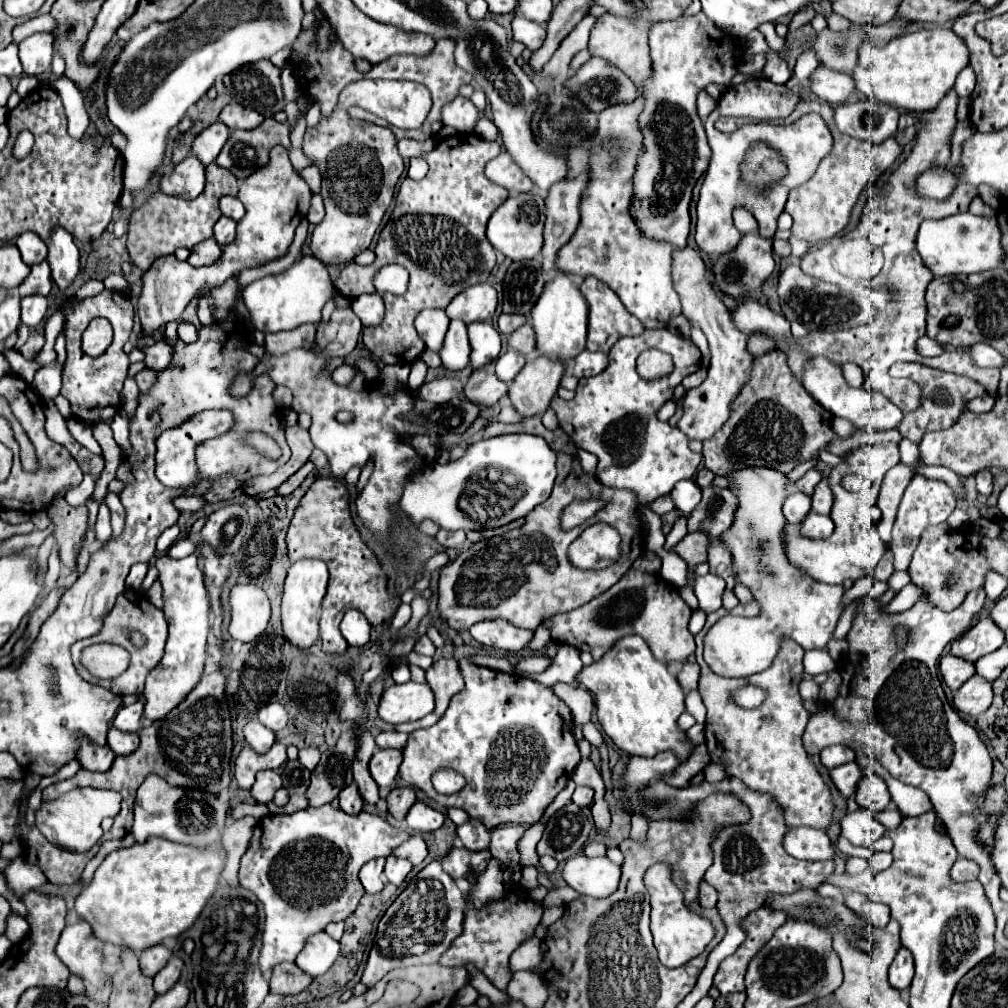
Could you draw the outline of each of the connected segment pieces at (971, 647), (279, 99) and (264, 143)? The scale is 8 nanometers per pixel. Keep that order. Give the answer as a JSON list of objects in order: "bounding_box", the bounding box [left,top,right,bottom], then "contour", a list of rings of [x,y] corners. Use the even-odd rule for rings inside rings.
[{"bounding_box":[950,619,1004,663],"contour":[[[980,619],[972,629],[952,643],[950,655],[976,663],[980,657],[1004,645],[1004,631],[992,619]]]},{"bounding_box":[230,61,284,117],"contour":[[[270,61],[244,65],[230,75],[230,95],[236,103],[258,111],[264,117],[284,109],[284,93],[280,83],[280,69]]]},{"bounding_box":[216,119,290,179],"contour":[[[264,119],[256,129],[250,131],[232,131],[216,163],[232,171],[238,179],[246,179],[258,167],[268,163],[268,155],[274,145],[284,145],[290,149],[288,135],[288,125],[274,119]]]}]

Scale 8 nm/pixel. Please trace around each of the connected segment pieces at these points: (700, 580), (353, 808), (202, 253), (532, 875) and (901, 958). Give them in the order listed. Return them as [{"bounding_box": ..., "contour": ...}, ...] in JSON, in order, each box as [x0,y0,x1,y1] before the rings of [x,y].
[{"bounding_box":[694,573,726,613],"contour":[[[712,573],[704,577],[694,577],[694,593],[698,597],[700,609],[706,613],[712,613],[722,607],[722,593],[726,589],[726,583],[722,577],[716,577]]]},{"bounding_box":[338,783,364,815],"contour":[[[354,783],[348,785],[346,789],[342,789],[338,799],[340,799],[340,809],[344,813],[350,813],[350,815],[358,815],[362,811],[362,807],[364,807],[364,799],[360,797],[358,787]]]},{"bounding_box":[188,239,222,267],"contour":[[[208,239],[208,241],[202,241],[198,243],[192,251],[190,251],[190,257],[188,257],[188,263],[194,265],[194,267],[202,267],[202,265],[212,265],[218,257],[220,257],[222,249],[220,245],[214,241],[214,239]]]},{"bounding_box":[520,867,538,889],"contour":[[[524,867],[522,869],[522,881],[520,881],[524,887],[532,889],[532,887],[538,887],[538,871],[534,867]]]},{"bounding_box":[890,947,914,991],"contour":[[[900,947],[892,967],[890,967],[890,985],[898,991],[902,989],[908,989],[910,983],[912,983],[912,977],[914,977],[914,961],[912,961],[912,955],[910,951],[906,951],[904,947]]]}]

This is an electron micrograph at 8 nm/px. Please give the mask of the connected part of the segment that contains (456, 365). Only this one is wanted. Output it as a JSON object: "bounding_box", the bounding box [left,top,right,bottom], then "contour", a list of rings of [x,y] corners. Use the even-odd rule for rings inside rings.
{"bounding_box":[440,319,470,371],"contour":[[[458,319],[450,321],[450,329],[440,349],[440,359],[442,359],[442,367],[450,371],[464,369],[470,361],[470,343],[468,343],[466,325],[460,323]]]}

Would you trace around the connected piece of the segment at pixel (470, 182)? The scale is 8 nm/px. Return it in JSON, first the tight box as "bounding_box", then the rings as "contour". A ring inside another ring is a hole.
{"bounding_box":[334,133,508,365],"contour":[[[456,133],[456,135],[450,135],[446,139],[440,139],[438,145],[430,153],[424,155],[424,159],[430,165],[428,175],[422,181],[412,181],[410,177],[406,177],[402,181],[398,197],[396,197],[396,207],[390,215],[390,221],[380,231],[380,237],[378,237],[378,243],[374,249],[376,261],[368,267],[360,267],[356,263],[346,263],[342,267],[338,279],[334,281],[334,287],[338,289],[340,295],[354,299],[362,293],[374,293],[372,277],[380,267],[384,267],[388,263],[398,263],[410,271],[410,285],[408,285],[408,291],[404,295],[398,297],[392,293],[384,293],[382,299],[386,305],[386,317],[384,317],[382,325],[368,327],[362,333],[366,349],[380,363],[384,363],[384,365],[388,365],[388,363],[400,363],[400,365],[414,363],[420,357],[420,353],[424,351],[424,341],[418,337],[418,333],[414,329],[416,315],[426,307],[446,309],[446,305],[460,291],[464,291],[476,283],[488,281],[488,277],[496,265],[496,255],[494,255],[494,247],[486,239],[486,223],[488,223],[490,215],[508,199],[508,191],[504,187],[494,185],[484,175],[484,165],[490,159],[494,159],[496,155],[500,155],[500,151],[502,151],[502,147],[496,141],[488,143],[480,135],[472,135],[472,133]]]}

